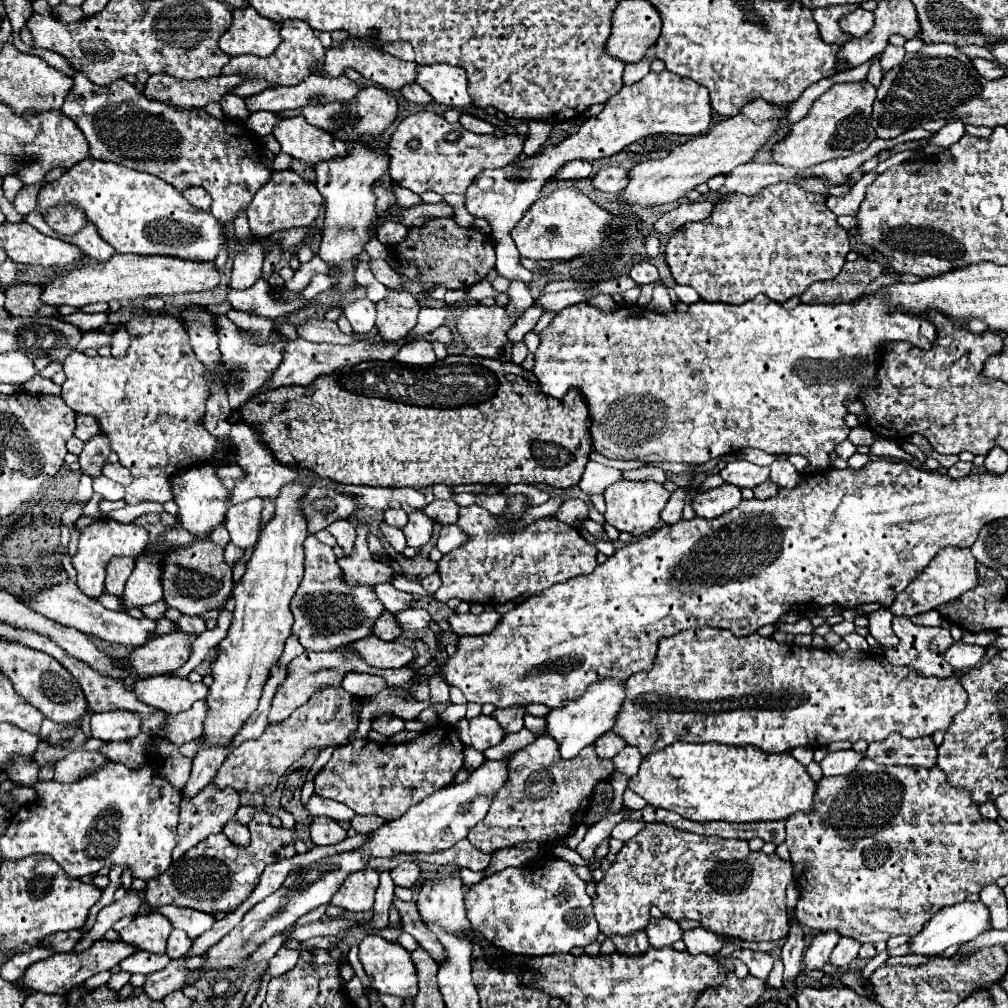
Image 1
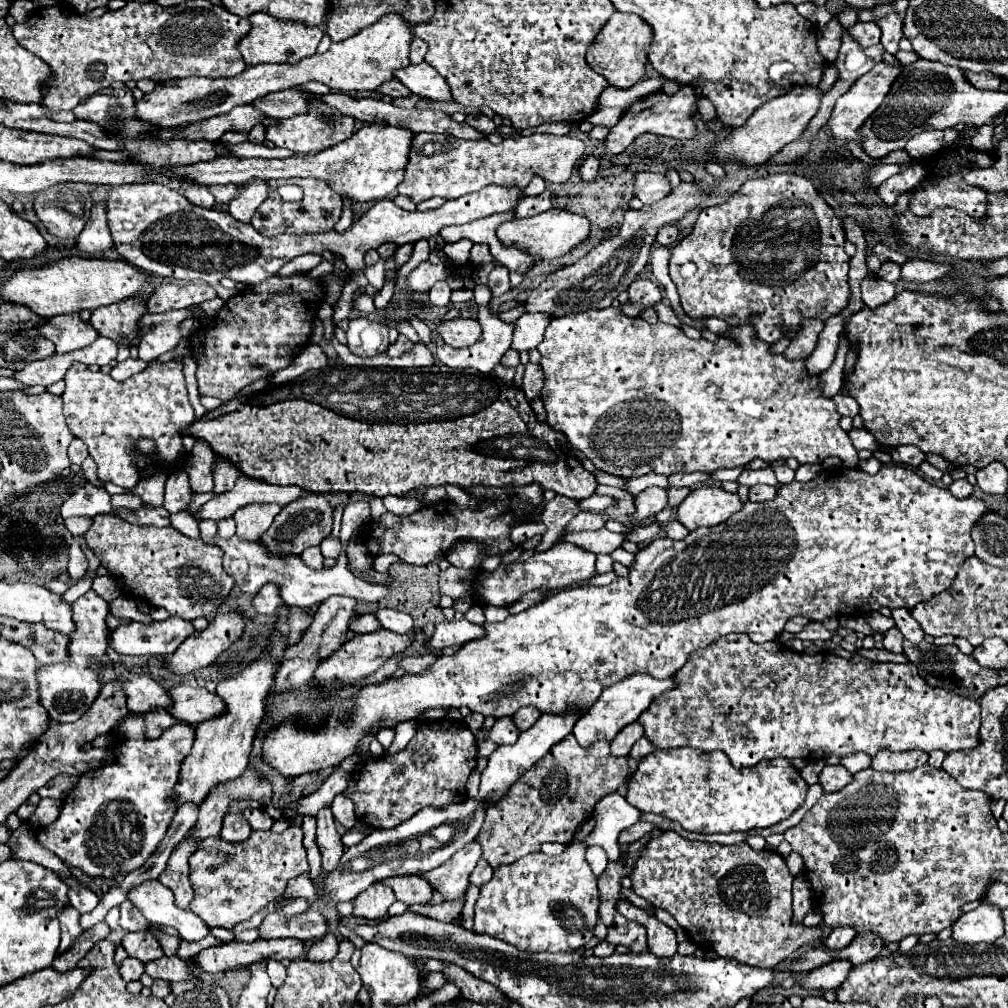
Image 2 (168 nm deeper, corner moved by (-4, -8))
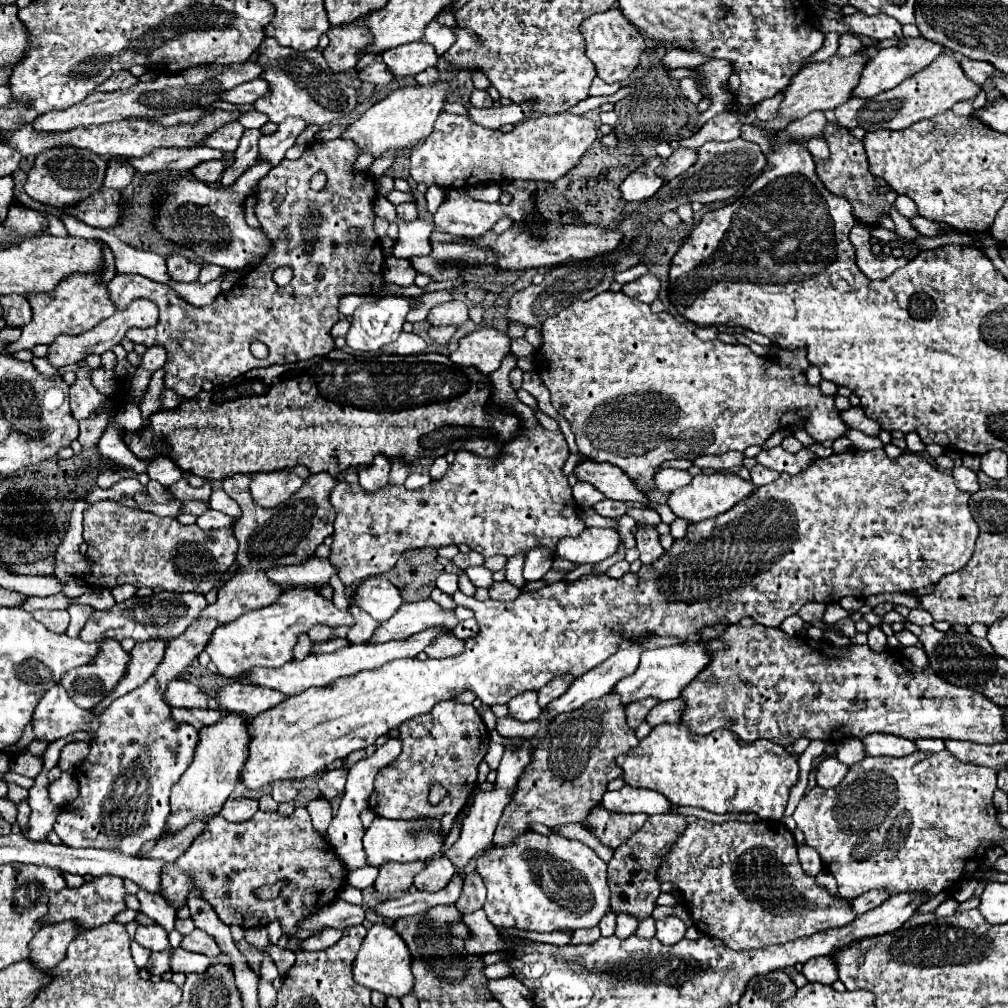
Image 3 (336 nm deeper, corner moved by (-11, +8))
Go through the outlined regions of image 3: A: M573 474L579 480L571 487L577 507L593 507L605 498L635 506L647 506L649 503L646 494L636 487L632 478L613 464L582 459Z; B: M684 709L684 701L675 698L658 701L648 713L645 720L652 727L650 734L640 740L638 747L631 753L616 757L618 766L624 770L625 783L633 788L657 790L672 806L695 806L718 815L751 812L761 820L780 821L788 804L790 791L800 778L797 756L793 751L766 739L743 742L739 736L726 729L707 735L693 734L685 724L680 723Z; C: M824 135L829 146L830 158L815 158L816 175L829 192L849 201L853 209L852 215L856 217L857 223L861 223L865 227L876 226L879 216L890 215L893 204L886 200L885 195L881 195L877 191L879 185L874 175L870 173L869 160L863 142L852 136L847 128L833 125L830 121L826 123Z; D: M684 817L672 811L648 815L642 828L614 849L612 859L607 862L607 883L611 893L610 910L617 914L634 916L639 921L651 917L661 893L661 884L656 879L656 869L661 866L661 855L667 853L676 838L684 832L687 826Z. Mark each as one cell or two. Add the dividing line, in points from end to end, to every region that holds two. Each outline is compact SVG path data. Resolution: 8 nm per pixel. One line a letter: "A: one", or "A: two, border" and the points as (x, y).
A: two, border (579, 481), (591, 483), (605, 497)
B: two, border (679, 723), (661, 723), (652, 728)
C: one
D: one

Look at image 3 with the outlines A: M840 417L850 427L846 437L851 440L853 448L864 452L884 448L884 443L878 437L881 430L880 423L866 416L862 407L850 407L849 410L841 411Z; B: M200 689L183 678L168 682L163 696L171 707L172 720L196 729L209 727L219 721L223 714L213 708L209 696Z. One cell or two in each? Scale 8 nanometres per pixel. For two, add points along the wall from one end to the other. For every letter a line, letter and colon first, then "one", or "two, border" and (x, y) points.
A: two, border (850, 428), (858, 429), (867, 435), (877, 436)
B: two, border (210, 705), (207, 707), (171, 707)

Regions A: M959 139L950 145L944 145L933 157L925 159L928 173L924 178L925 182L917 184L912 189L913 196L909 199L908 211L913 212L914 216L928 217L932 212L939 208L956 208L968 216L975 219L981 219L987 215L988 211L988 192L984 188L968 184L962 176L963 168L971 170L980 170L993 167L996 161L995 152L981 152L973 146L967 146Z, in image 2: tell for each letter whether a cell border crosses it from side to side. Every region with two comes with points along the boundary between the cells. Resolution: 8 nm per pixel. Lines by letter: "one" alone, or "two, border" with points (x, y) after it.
A: one

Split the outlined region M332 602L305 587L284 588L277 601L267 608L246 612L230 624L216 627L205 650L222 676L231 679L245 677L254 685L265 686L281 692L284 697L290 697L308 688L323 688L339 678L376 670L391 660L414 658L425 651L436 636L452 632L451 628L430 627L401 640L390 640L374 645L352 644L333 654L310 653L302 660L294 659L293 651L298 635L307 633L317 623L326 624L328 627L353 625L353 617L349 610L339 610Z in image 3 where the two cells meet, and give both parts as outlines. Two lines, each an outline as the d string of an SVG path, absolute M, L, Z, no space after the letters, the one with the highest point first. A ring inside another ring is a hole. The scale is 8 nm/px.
M305 587L284 588L277 601L267 608L246 612L230 624L216 627L205 650L218 667L218 673L226 678L238 679L254 667L278 668L294 659L298 635L307 633L317 623L328 627L353 625L349 610L339 610L332 602Z
M430 627L422 632L417 632L416 635L408 636L408 638L401 640L390 640L374 645L365 645L365 643L352 644L352 646L342 648L338 652L333 652L333 654L316 655L310 653L302 660L293 659L278 668L254 667L251 670L247 670L241 677L245 677L254 685L265 686L265 688L281 692L284 697L290 697L300 694L300 692L308 690L308 688L323 688L323 686L328 686L328 684L339 678L353 676L363 671L376 670L391 662L391 660L414 658L420 652L425 651L426 647L431 644L431 640L436 638L436 636L441 633L451 632L451 628Z

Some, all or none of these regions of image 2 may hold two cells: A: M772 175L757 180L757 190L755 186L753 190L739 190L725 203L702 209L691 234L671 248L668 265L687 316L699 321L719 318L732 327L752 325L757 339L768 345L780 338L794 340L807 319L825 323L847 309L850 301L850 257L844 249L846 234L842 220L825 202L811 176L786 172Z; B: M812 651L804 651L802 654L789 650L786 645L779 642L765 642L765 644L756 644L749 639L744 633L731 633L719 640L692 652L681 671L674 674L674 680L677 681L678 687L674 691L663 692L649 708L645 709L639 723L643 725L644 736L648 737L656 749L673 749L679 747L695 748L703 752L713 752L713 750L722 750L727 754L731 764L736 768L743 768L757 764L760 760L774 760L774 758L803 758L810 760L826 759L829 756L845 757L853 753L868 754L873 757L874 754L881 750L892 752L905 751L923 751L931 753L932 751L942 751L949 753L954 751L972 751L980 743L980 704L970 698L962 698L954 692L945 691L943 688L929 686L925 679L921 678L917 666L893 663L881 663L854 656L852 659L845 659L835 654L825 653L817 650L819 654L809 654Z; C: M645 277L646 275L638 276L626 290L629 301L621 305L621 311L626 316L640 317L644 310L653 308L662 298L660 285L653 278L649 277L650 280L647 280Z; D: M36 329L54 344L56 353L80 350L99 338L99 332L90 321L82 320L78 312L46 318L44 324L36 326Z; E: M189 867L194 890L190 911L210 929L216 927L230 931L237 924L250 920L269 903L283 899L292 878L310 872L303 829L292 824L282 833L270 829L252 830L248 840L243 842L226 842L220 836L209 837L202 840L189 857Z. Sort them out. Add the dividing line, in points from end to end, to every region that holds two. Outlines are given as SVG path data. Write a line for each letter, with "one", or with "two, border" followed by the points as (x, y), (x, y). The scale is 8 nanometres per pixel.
A: one
B: one
C: one
D: one
E: one

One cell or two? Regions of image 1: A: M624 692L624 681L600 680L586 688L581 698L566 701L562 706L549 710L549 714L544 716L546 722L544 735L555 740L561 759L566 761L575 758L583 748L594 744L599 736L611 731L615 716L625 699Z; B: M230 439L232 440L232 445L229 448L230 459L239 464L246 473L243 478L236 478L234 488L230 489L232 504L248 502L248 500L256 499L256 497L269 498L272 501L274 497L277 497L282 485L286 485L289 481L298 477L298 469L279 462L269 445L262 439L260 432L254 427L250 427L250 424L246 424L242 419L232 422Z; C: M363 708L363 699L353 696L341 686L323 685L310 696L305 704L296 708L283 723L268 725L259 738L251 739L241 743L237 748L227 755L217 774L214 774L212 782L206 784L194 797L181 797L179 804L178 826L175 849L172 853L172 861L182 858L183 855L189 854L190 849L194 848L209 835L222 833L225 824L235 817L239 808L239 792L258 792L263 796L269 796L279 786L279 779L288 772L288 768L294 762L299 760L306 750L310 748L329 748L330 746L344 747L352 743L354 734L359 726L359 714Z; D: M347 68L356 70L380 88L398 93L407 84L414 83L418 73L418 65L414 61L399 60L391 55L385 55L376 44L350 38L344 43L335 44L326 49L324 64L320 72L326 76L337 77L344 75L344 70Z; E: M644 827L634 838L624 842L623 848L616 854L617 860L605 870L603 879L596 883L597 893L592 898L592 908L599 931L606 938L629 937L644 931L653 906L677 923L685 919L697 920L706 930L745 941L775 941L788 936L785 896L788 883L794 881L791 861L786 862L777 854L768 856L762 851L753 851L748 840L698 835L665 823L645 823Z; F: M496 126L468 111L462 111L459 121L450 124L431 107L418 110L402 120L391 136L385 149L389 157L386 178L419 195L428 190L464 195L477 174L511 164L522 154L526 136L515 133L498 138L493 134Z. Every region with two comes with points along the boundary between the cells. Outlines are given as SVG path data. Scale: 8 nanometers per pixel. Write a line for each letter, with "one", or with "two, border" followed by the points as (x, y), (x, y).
A: one
B: one
C: two, border (212, 783), (220, 788), (230, 786), (238, 792)
D: one
E: one
F: two, border (458, 122), (475, 133), (492, 134)

